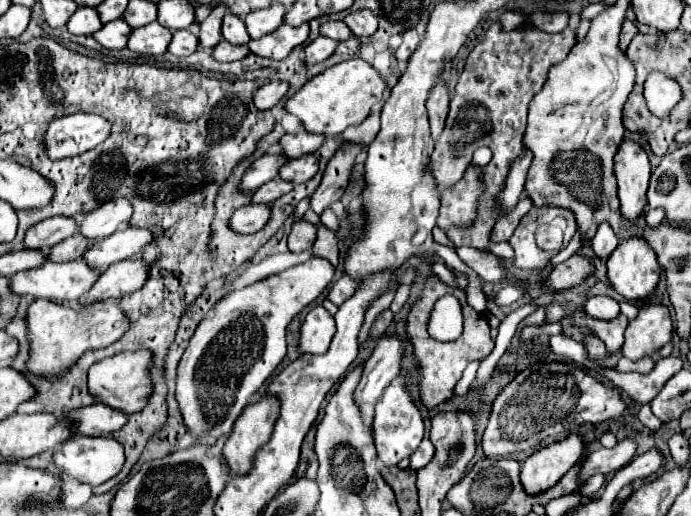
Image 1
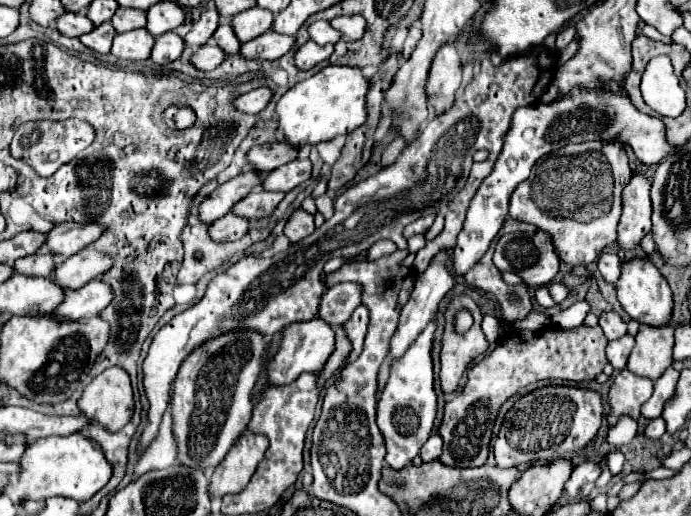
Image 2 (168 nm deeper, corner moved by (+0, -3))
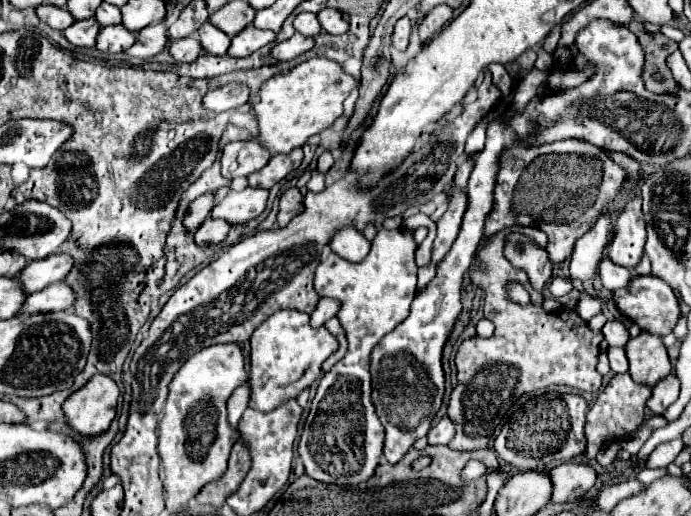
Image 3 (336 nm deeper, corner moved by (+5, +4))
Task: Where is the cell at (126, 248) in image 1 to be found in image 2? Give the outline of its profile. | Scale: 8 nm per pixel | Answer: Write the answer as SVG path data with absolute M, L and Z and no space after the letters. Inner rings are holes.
M91 246L83 248L83 252L77 252L75 256L69 256L67 260L61 260L55 266L55 272L51 274L51 280L67 290L77 290L83 284L87 284L93 278L99 278L103 272L107 272L113 266L111 258L103 252L93 250Z

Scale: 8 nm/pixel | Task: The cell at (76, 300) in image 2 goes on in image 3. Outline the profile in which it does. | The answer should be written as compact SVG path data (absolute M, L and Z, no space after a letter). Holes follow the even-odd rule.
M64 281L50 285L48 289L42 289L38 293L32 293L26 299L26 305L20 309L20 313L54 313L54 311L66 311L74 305L76 295L72 287Z

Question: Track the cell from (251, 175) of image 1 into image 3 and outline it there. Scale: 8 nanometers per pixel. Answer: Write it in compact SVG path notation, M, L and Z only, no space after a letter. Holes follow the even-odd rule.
M208 191L200 197L196 197L190 207L186 209L186 215L184 215L184 227L188 231L194 231L198 229L198 225L202 225L202 221L210 215L212 207L214 207L214 201L216 201L216 191Z

